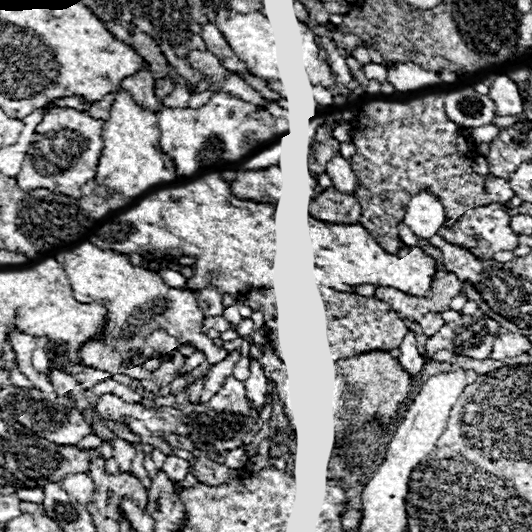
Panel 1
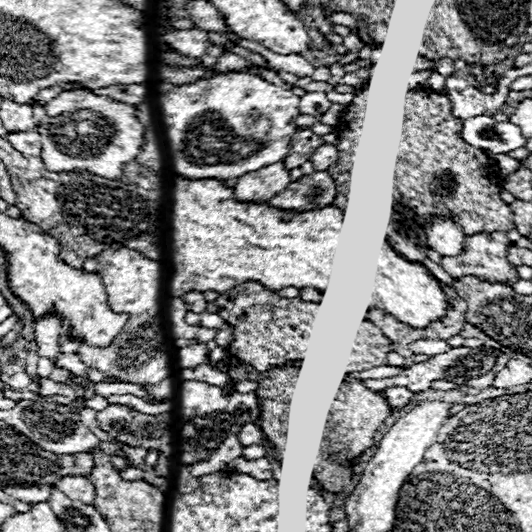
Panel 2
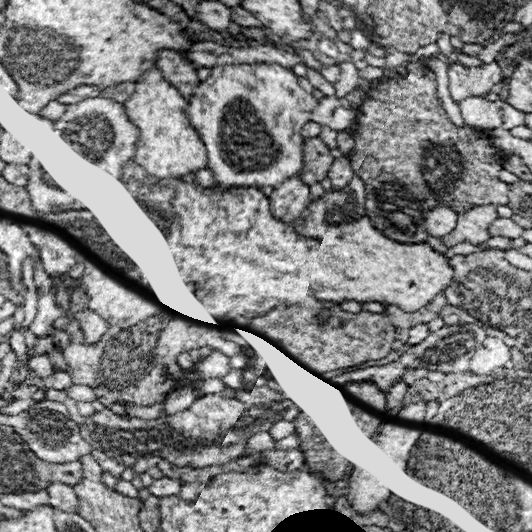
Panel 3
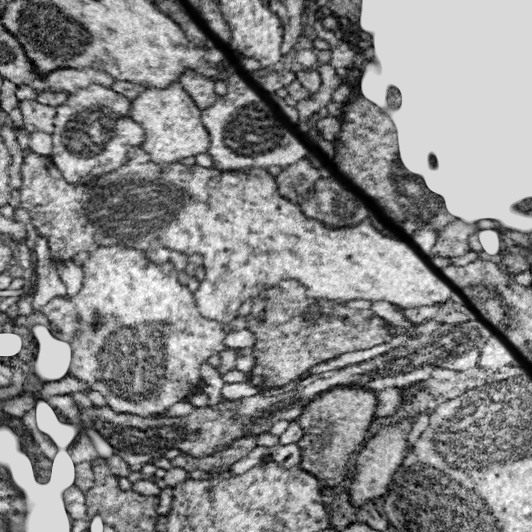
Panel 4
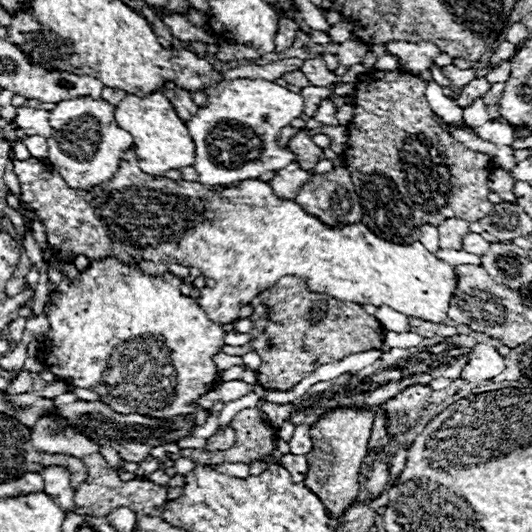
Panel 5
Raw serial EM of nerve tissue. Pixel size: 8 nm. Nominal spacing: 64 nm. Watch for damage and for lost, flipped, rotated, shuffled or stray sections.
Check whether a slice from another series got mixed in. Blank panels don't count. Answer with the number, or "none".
none

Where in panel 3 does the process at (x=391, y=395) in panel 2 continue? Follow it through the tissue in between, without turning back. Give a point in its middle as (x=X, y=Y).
(x=396, y=396)

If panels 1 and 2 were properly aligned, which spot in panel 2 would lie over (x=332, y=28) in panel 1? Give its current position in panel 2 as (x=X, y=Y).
(x=320, y=8)

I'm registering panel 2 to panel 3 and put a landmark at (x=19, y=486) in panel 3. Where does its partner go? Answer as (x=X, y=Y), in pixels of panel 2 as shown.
(x=19, y=475)

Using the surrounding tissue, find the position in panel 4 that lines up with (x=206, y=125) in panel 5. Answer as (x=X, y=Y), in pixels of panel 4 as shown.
(x=225, y=115)

